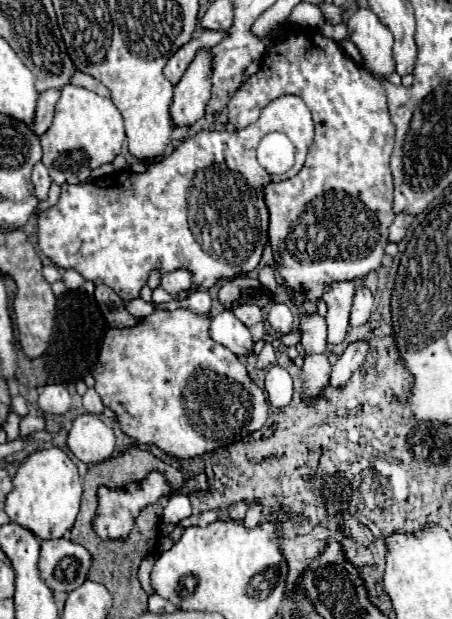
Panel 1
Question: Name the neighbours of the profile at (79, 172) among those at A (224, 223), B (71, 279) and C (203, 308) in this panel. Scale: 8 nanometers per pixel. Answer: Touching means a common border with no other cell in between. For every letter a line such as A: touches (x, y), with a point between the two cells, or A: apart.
A: touches (76, 183)
B: apart
C: apart

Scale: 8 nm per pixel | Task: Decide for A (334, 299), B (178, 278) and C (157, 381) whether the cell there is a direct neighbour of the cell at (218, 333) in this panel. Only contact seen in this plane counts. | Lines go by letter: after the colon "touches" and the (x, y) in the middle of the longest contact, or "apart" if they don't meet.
A: apart
B: apart
C: touches (218, 342)

